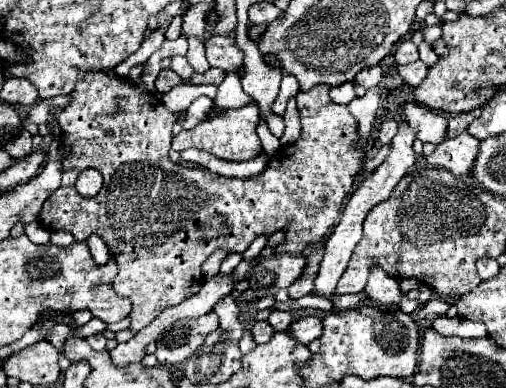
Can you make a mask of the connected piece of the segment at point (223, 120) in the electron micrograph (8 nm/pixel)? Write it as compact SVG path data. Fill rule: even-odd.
M257 103L245 105L241 109L229 109L223 115L209 119L209 121L201 121L195 129L187 131L183 129L179 135L173 137L173 151L183 151L189 147L197 147L197 149L205 149L209 153L213 153L215 157L227 159L227 161L249 161L253 157L257 157L263 149L261 149L261 141L255 133L259 123L259 107Z

